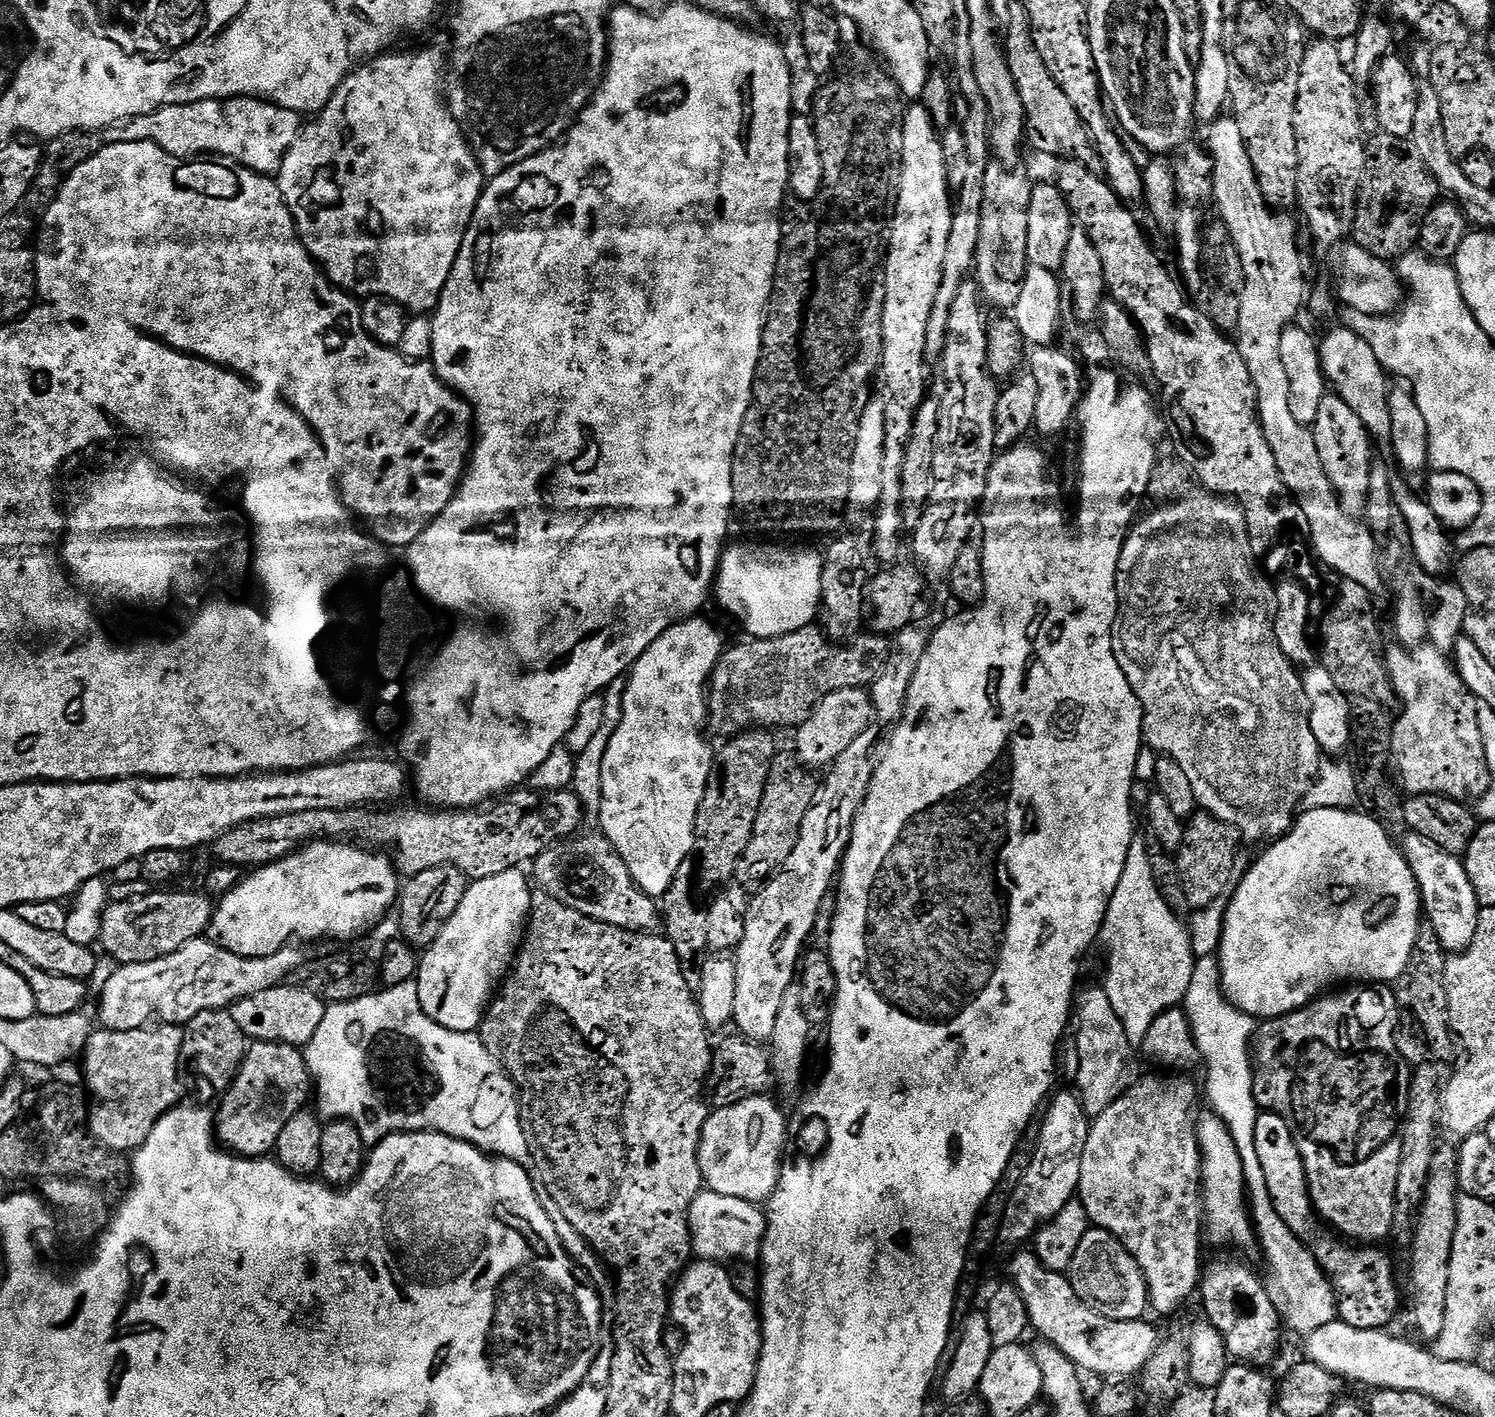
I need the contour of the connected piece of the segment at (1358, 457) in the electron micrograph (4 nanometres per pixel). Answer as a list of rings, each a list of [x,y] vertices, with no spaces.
[[[1325,394],[1318,408],[1315,424],[1311,425],[1312,437],[1318,446],[1318,458],[1324,467],[1332,489],[1340,500],[1340,509],[1346,516],[1363,517],[1364,507],[1368,501],[1368,487],[1374,457],[1373,441],[1364,429],[1362,419],[1358,418],[1355,408],[1346,406],[1337,394]]]

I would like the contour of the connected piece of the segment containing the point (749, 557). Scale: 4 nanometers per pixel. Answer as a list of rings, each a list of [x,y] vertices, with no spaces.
[[[729,545],[720,558],[714,596],[753,639],[778,637],[809,627],[819,613],[823,555],[782,546]]]

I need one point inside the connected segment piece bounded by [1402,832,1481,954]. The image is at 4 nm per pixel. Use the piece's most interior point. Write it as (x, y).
(1448, 899)

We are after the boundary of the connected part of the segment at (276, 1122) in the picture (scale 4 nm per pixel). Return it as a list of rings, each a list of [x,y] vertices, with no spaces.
[[[260,1038],[249,1043],[248,1053],[236,1073],[232,1087],[223,1093],[220,1109],[214,1112],[214,1136],[219,1147],[237,1155],[249,1158],[264,1158],[275,1149],[278,1134],[292,1113],[303,1109],[310,1100],[310,1077],[308,1063],[304,1061],[303,1051],[295,1048],[292,1042],[277,1042],[272,1038]]]

